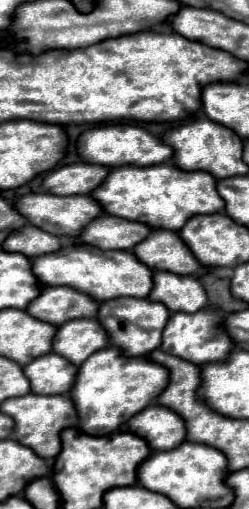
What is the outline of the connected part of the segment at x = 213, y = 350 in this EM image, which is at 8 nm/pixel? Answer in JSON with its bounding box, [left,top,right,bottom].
[161,308,233,366]

